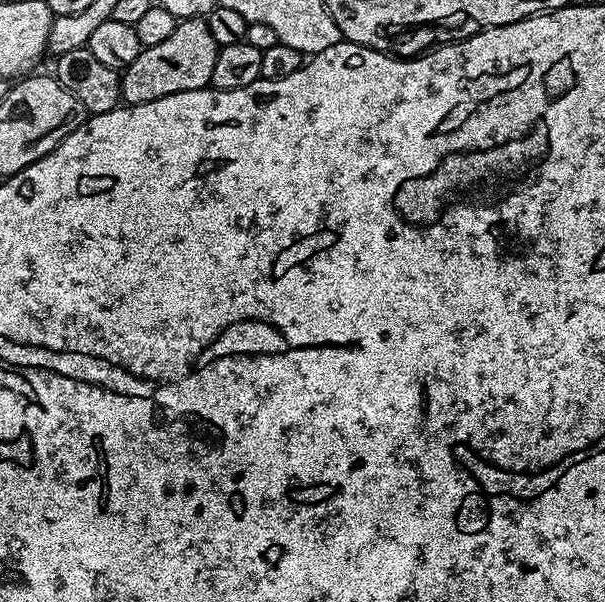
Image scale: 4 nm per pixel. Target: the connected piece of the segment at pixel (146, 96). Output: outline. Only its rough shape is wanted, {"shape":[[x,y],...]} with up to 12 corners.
{"shape":[[204,17],[141,48],[120,96],[141,105],[209,88],[220,46]]}

